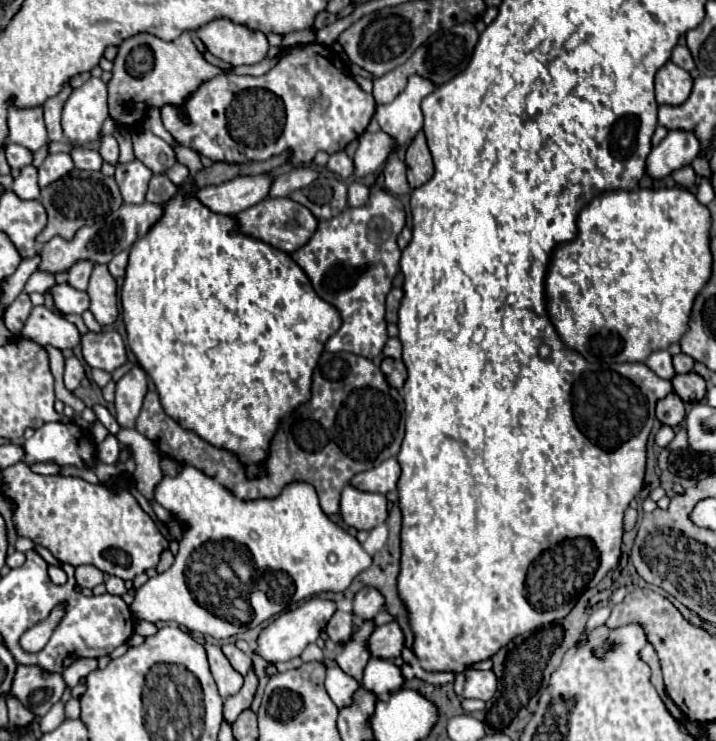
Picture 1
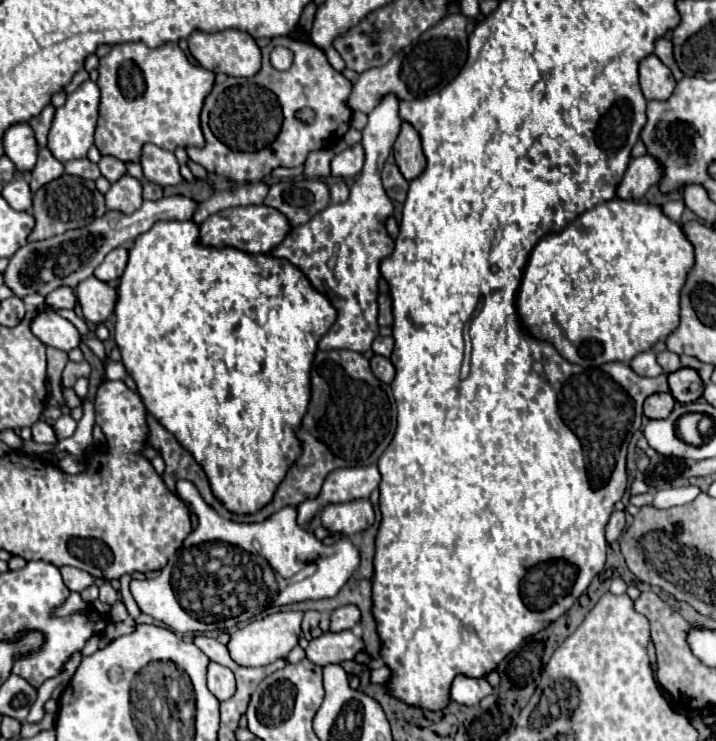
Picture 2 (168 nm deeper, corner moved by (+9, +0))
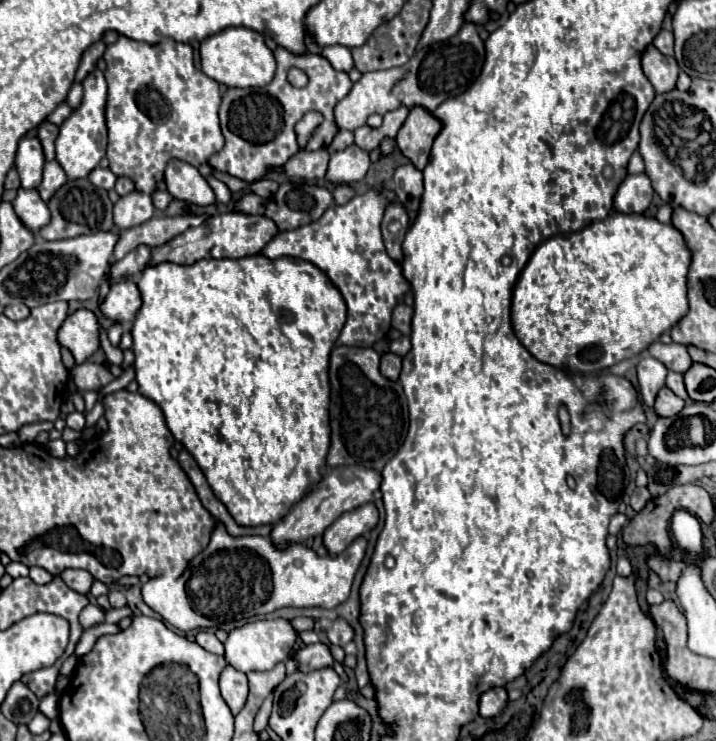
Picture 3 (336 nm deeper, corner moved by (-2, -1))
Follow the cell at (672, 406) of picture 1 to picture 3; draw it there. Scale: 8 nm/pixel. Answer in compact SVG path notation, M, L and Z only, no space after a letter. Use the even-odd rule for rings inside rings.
M661 388L655 400L655 410L659 416L677 416L683 408L683 400L677 398L669 388Z

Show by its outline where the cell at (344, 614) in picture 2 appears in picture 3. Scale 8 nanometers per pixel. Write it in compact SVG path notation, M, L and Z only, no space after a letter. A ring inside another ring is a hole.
M337 618L337 620L333 622L333 626L327 630L327 638L329 638L331 644L343 648L347 642L351 642L353 630L351 630L351 626L349 626L343 618Z

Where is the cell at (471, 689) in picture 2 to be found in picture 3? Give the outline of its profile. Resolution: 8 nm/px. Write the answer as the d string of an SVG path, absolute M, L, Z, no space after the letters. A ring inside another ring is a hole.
M491 688L479 700L479 714L483 718L493 718L501 714L507 706L507 690L505 688Z

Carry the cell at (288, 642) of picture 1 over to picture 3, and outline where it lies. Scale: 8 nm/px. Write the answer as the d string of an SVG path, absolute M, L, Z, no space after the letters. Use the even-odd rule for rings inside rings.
M277 618L277 620L259 620L249 622L241 628L233 628L227 634L225 646L225 660L229 666L241 670L241 672L253 672L253 670L271 670L277 662L283 662L291 656L293 644L297 640L297 632L291 628L289 620Z

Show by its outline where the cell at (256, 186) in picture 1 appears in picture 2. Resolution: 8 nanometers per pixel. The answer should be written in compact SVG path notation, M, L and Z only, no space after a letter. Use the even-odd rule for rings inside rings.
M172 195L172 197L162 197L158 201L144 201L142 207L130 215L120 213L120 211L106 211L104 217L92 221L90 225L82 229L74 229L62 235L20 247L10 257L10 265L4 273L4 283L14 291L16 297L24 297L30 293L48 295L60 285L76 287L80 281L88 279L94 273L94 269L104 261L104 257L112 249L126 245L128 241L134 241L138 235L152 229L156 221L190 219L196 213L196 209L198 209L198 203L192 197Z

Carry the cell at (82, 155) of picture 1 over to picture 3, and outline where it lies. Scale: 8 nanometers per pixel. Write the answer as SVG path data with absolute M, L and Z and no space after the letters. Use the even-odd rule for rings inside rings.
M95 168L91 174L89 174L89 180L99 186L99 188L105 188L105 190L111 190L115 186L115 180L117 176L111 172L111 170L105 170L105 168Z

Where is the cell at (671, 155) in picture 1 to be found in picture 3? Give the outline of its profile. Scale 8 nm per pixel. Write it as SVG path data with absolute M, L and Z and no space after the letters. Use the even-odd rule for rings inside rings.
M645 174L627 176L615 192L615 212L643 214L653 198L651 180Z

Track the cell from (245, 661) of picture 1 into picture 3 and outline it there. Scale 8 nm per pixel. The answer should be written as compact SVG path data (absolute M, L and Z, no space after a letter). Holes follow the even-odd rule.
M199 632L199 634L197 634L197 644L199 644L201 648L213 652L213 654L219 654L219 656L223 654L223 644L215 638L213 632Z

